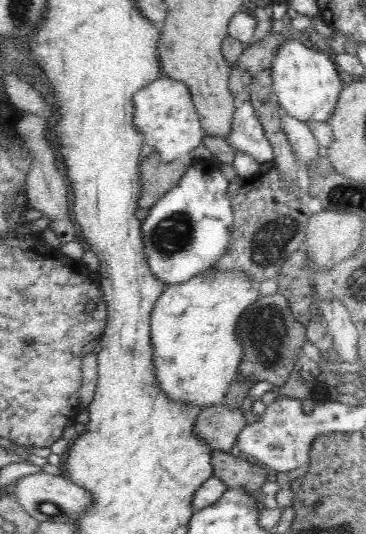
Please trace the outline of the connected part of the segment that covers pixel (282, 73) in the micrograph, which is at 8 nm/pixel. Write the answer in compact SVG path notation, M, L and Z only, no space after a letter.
M285 40L274 53L274 60L270 65L271 77L273 80L272 90L279 106L291 117L295 117L302 122L306 121L328 121L335 109L337 100L345 84L339 78L333 60L329 58L330 52L317 52L307 44L302 44L298 40Z

